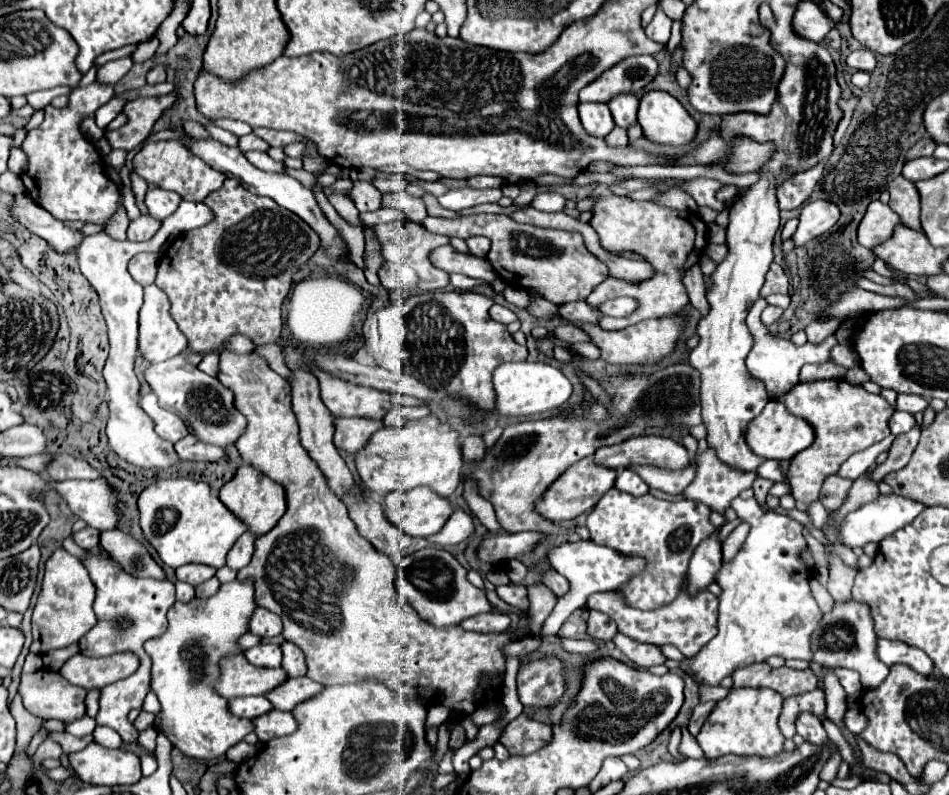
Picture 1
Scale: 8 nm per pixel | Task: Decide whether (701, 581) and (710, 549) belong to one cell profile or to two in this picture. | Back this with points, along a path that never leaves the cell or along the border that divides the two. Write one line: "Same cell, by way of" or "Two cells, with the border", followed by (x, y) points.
Same cell, by way of (699, 555)

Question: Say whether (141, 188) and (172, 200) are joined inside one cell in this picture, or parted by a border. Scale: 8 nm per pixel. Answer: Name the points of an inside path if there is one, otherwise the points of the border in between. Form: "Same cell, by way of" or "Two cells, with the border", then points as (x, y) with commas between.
Two cells, with the border (148, 188), (143, 200), (144, 205), (147, 207), (148, 215)

